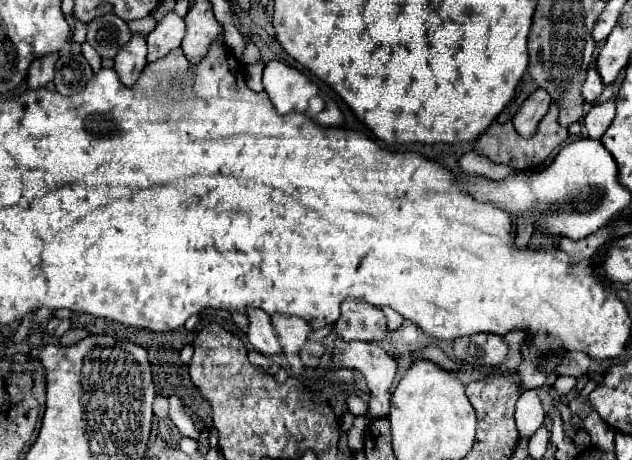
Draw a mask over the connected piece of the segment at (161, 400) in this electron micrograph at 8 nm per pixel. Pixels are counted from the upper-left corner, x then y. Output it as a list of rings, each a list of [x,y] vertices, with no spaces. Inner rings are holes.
[[[157,395],[155,400],[153,400],[153,412],[155,412],[155,416],[161,418],[161,420],[165,420],[167,418],[167,408],[169,408],[167,398]]]

